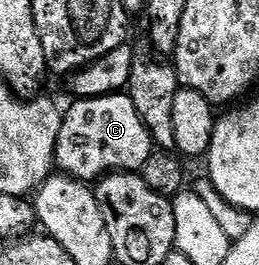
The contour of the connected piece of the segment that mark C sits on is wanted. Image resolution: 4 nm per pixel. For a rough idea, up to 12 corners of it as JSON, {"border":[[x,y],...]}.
{"border":[[129,93],[65,111],[54,161],[87,184],[156,147]]}

